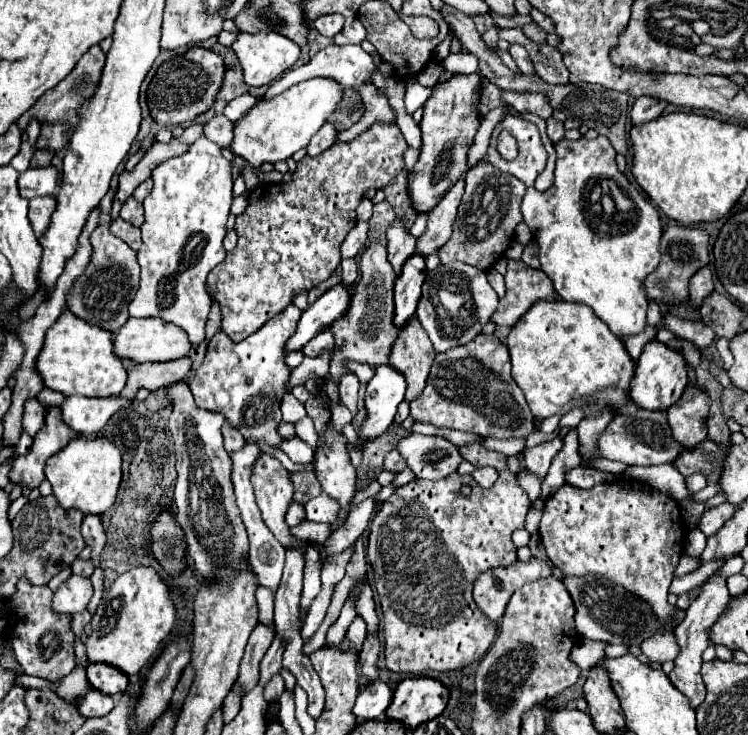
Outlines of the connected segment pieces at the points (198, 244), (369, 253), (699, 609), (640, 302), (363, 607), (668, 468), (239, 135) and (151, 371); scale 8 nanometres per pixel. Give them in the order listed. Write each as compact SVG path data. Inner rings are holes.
M201 137L189 147L185 155L173 157L169 161L159 163L153 173L153 191L145 197L145 223L141 225L143 247L139 249L139 265L141 265L141 285L135 293L135 299L129 305L131 317L161 317L169 323L179 325L187 331L191 343L205 341L205 325L211 311L213 299L205 289L205 279L209 271L225 259L223 237L227 235L225 223L229 217L231 201L233 201L233 167L221 155L221 149L209 139Z
M371 245L371 247L367 247L367 249L363 251L363 255L361 255L361 261L359 261L359 273L361 273L361 277L359 277L359 281L357 281L357 285L355 285L353 305L351 305L349 313L345 313L345 317L337 319L337 321L329 327L331 333L333 333L333 337L335 337L335 345L337 345L335 351L333 351L333 355L331 355L331 365L329 365L329 377L333 379L335 385L339 385L339 379L341 379L343 375L353 373L353 371L349 371L349 367L347 367L349 361L363 363L363 365L369 365L369 367L379 367L379 365L389 363L389 355L391 355L391 349L393 349L393 341L397 339L397 333L399 333L399 329L397 329L397 325L395 325L395 321L393 321L393 317L395 317L393 285L395 285L397 275L395 275L393 267L391 267L389 261L387 261L387 249L381 247L381 245Z
M715 577L709 585L703 587L699 599L685 611L685 619L677 625L675 633L677 633L677 643L681 647L681 653L677 655L675 659L675 669L669 673L669 679L671 683L689 699L689 705L693 709L697 709L703 701L705 701L705 683L701 679L701 653L709 647L709 631L713 627L713 623L719 619L719 615L723 613L725 605L729 603L731 595L727 591L727 585L725 585L725 579L721 577Z
M607 137L587 141L559 141L555 145L555 181L547 191L529 187L523 195L523 221L541 247L541 269L551 277L563 301L589 305L609 329L625 339L647 327L645 279L661 261L659 211L617 169L617 151ZM589 179L601 181L603 207L585 205L583 191Z
M363 585L361 595L359 595L355 607L357 607L357 613L365 619L367 631L377 631L379 619L377 619L377 613L375 613L375 603L373 603L373 591L371 591L371 585Z
M629 465L625 469L623 477L651 485L653 489L673 497L679 503L683 503L683 501L703 503L703 501L715 497L717 493L721 493L719 483L711 483L701 491L689 491L687 485L685 485L685 477L673 465L653 465L653 467L633 467L633 465Z
M317 77L287 89L277 99L259 101L245 117L235 123L235 139L231 151L245 157L253 169L257 169L263 161L285 161L295 151L309 145L309 139L337 111L341 99L343 87L339 81L333 81L329 77Z
M181 357L181 359L165 361L165 363L143 363L129 369L129 379L121 395L135 397L139 387L155 391L185 379L189 373L191 373L191 357Z

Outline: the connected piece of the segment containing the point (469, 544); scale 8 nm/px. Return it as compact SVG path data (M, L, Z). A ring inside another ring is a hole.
M473 443L473 445L463 445L461 447L461 453L465 453L463 459L467 459L475 469L479 467L495 467L499 471L499 479L497 483L491 487L491 489L483 489L471 475L459 475L459 473L451 473L449 477L441 479L441 481L425 481L425 479L415 479L403 487L399 487L385 503L381 503L375 519L371 521L371 533L369 533L369 543L367 543L367 559L373 567L373 573L375 573L375 589L379 593L379 603L381 603L381 611L383 611L383 635L385 635L385 663L387 663L387 669L391 671L397 671L397 673L409 673L409 675L423 675L425 671L433 669L433 671L453 671L453 669L461 669L473 661L479 661L487 651L489 647L493 645L495 641L495 635L497 635L497 623L489 621L475 605L473 601L473 583L477 581L477 577L481 573L485 573L487 569L491 567L499 567L499 565L511 565L517 561L517 547L513 545L511 541L511 535L515 529L523 529L525 527L525 515L531 507L531 501L529 501L529 495L525 493L525 489L519 487L517 479L513 473L507 471L507 457L503 453L495 453L495 451L489 451L485 449L483 445L479 443ZM463 483L469 483L473 487L473 493L469 497L463 497L459 493L459 487Z

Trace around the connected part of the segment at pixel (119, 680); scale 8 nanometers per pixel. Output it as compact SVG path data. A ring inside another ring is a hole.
M89 663L87 677L89 677L89 685L93 685L95 689L101 689L101 693L109 693L109 695L123 693L129 683L129 677L121 669L113 667L109 663Z

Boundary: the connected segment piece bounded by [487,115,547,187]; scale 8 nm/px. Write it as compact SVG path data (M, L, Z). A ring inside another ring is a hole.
M507 115L501 123L497 123L497 127L491 135L487 159L493 165L497 165L501 171L515 175L529 187L535 183L537 175L545 171L547 151L541 143L541 135L539 135L539 129L535 127L535 123L529 123L529 121L521 119L519 115ZM501 131L509 131L517 139L519 155L513 161L503 159L501 153L497 151L497 137Z

